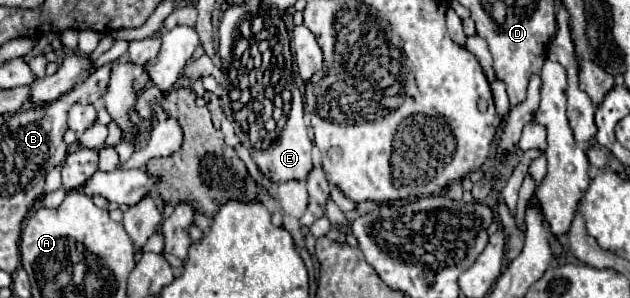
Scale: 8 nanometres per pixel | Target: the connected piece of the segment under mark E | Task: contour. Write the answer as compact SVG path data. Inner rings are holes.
M296 88L292 92L290 100L290 112L286 116L286 124L280 130L280 134L270 142L266 150L254 150L252 152L254 162L260 166L260 170L272 180L272 182L286 182L286 180L304 180L312 168L312 142L308 136L308 128L302 120L302 94Z

